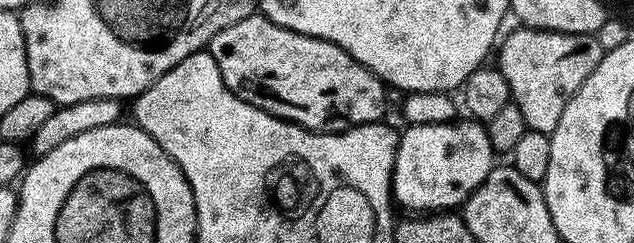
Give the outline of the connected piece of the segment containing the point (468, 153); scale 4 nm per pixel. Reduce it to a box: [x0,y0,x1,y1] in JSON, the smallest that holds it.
[392,118,494,214]

